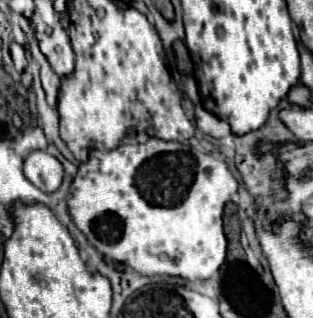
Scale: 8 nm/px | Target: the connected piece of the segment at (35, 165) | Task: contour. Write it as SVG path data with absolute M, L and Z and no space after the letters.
M32 151L24 159L24 175L38 189L50 193L60 187L64 169L62 163L56 157L52 157L48 151Z

